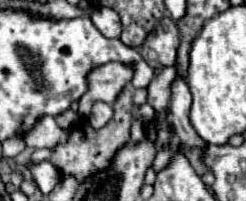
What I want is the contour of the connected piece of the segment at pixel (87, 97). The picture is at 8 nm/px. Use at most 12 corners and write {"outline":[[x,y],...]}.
{"outline":[[105,63],[89,73],[89,91],[79,101],[79,117],[97,101],[115,103],[135,69]]}

